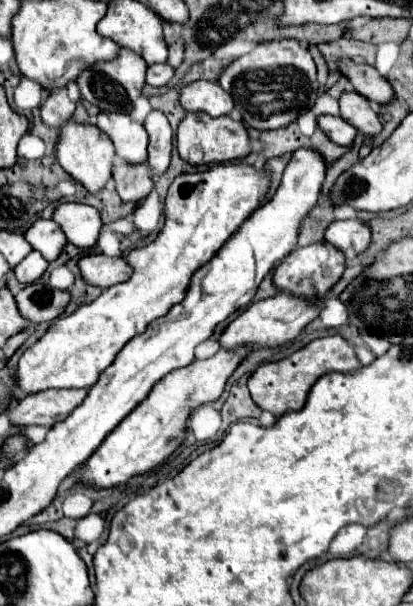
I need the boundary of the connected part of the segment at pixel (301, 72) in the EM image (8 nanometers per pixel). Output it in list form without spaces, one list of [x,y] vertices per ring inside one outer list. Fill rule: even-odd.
[[[272,40],[258,44],[254,50],[228,64],[218,82],[232,96],[242,120],[258,130],[272,130],[294,122],[300,114],[308,112],[318,98],[314,60],[308,48],[300,46],[298,40]]]

